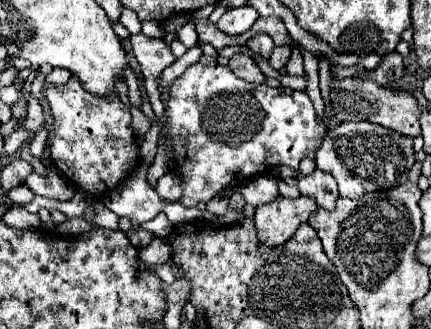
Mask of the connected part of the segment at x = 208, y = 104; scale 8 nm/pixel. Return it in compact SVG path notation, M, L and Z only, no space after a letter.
M201 55L199 61L189 65L183 75L179 75L169 89L169 103L167 103L167 121L165 121L165 135L167 147L177 163L177 171L181 177L181 203L185 207L197 207L197 203L209 203L215 195L239 187L245 179L253 175L261 175L277 165L287 165L291 169L299 169L303 159L315 161L315 151L325 139L329 131L329 121L333 116L330 100L331 64L327 59L319 59L319 87L325 102L323 119L317 117L313 103L309 101L305 91L293 89L273 89L269 85L255 85L247 83L233 75L227 65L221 65L217 55Z

